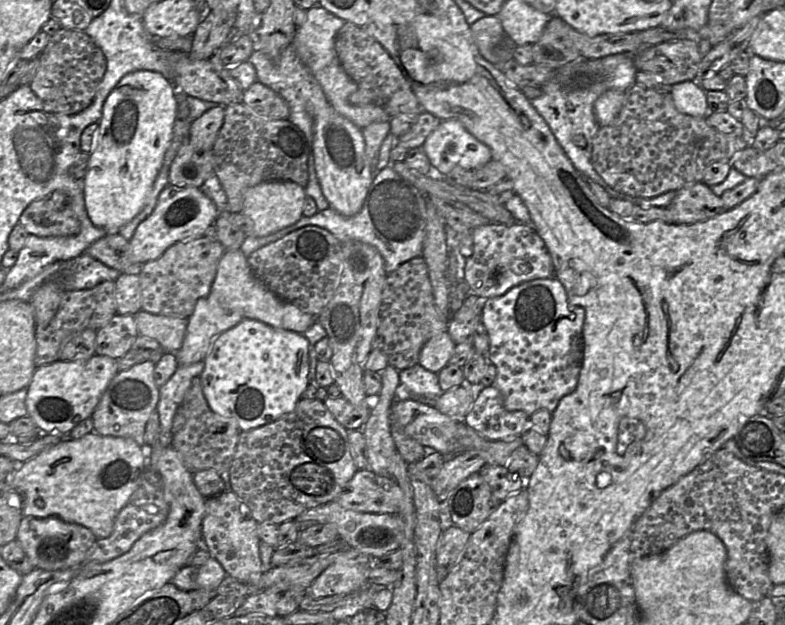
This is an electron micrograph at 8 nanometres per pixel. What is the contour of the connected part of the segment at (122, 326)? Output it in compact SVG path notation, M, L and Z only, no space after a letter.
M117 313L97 330L95 353L114 359L121 358L131 349L138 335L134 315Z

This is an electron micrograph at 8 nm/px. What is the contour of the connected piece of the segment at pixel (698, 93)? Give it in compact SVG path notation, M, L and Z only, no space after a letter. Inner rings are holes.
M697 80L674 84L670 94L680 113L696 118L706 118L709 115L706 91Z

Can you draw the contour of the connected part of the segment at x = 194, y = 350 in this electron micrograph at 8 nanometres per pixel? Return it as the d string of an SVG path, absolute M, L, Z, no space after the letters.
M226 250L221 257L216 277L207 296L198 299L188 318L187 330L181 348L176 352L179 365L202 361L210 352L215 339L244 319L255 319L276 328L304 333L317 317L282 300L270 291L252 272L247 257L238 250Z

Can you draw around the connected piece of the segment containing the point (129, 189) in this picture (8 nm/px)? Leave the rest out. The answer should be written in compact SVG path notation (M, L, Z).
M138 70L126 74L107 97L103 106L103 115L99 121L99 129L95 138L94 147L90 153L91 157L88 162L87 172L84 177L85 206L88 216L92 223L97 227L104 229L106 234L119 233L120 229L129 223L144 208L146 199L151 192L154 182L162 168L165 153L168 150L172 140L172 130L177 117L177 109L178 94L174 84L159 72L149 70Z

